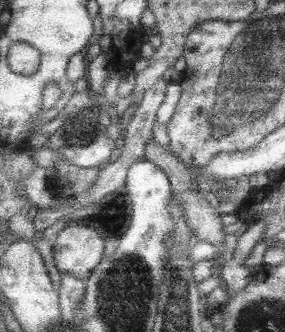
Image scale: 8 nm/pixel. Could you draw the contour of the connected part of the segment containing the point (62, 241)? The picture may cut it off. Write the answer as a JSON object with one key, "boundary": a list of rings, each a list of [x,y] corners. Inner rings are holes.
{"boundary":[[[73,225],[67,229],[61,229],[53,246],[53,258],[55,266],[61,274],[66,274],[84,279],[90,277],[91,272],[101,263],[105,255],[105,239],[101,233],[87,225]]]}

